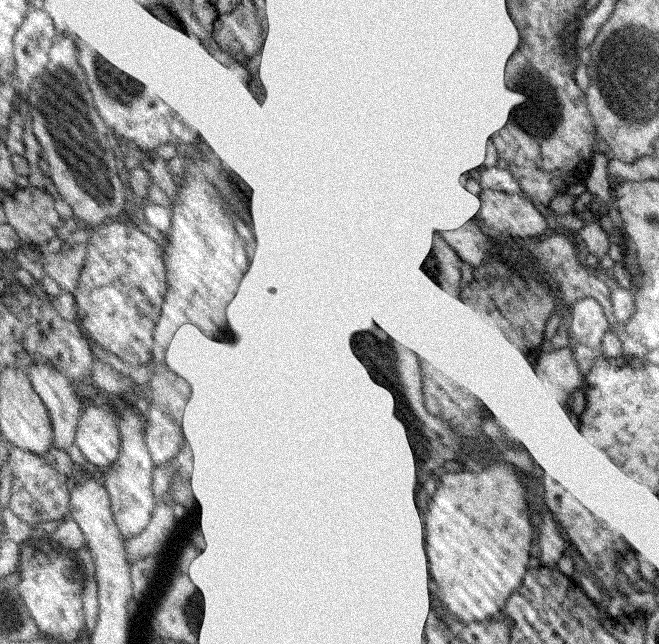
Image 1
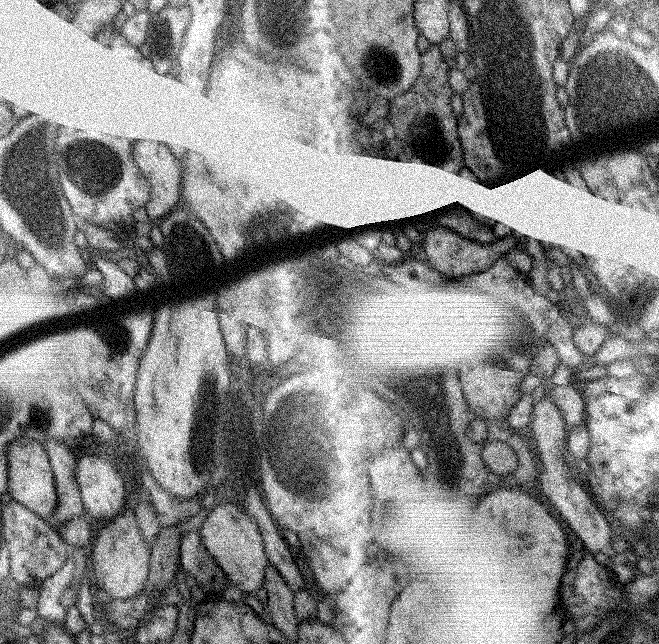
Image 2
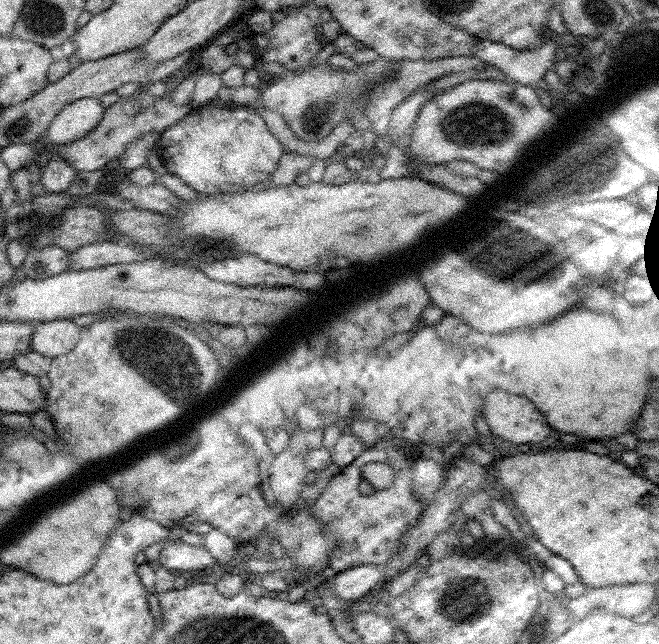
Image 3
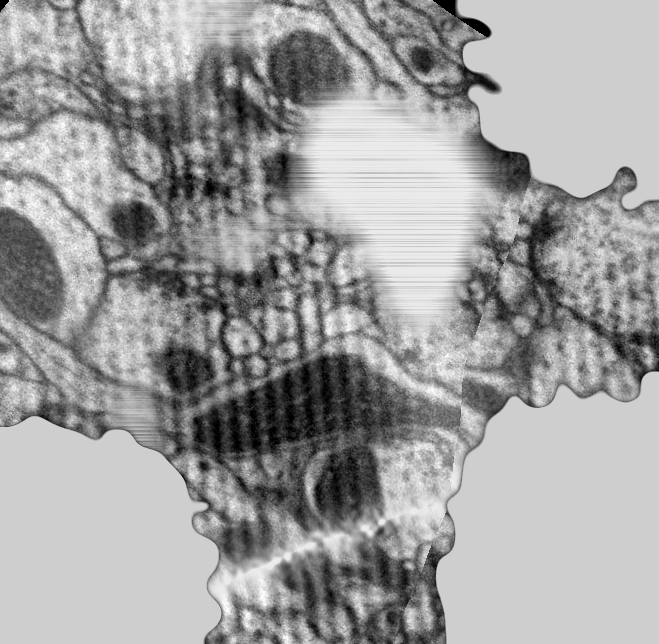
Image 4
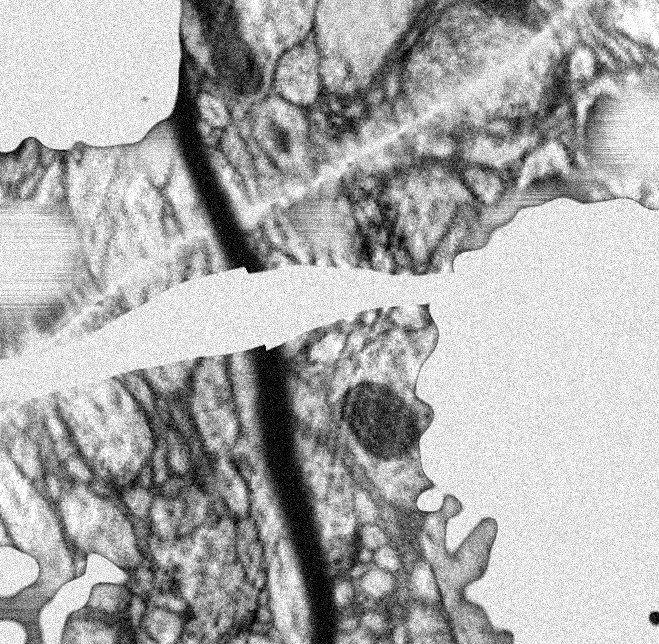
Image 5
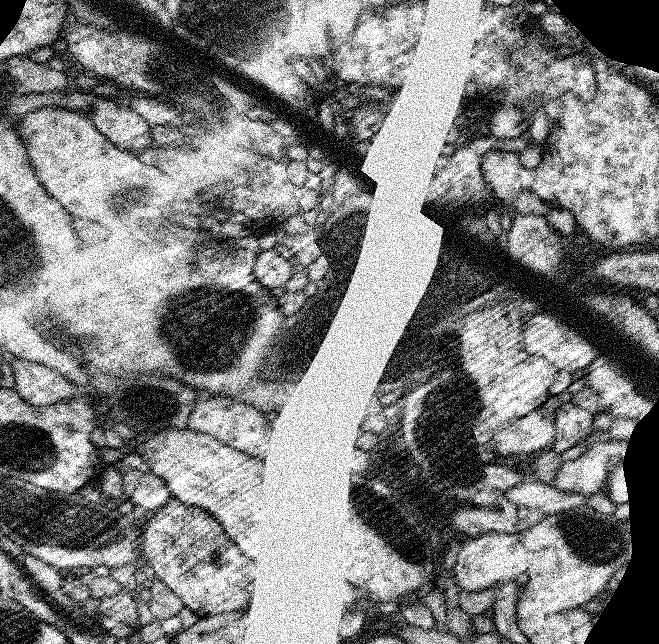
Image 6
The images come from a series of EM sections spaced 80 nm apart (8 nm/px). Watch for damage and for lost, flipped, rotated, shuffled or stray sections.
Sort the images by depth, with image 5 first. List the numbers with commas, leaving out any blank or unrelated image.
5, 3, 4, 1, 6, 2

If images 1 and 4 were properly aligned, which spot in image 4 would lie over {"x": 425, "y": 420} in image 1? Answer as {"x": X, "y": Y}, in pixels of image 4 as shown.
{"x": 476, "y": 369}

